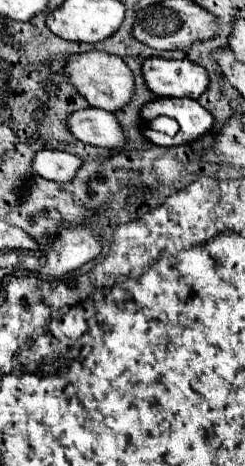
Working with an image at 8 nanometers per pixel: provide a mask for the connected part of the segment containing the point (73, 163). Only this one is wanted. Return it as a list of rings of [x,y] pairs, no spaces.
[[[39,151],[33,159],[33,169],[43,179],[55,181],[55,183],[69,183],[75,179],[77,171],[81,167],[81,159],[65,153],[65,151]]]

